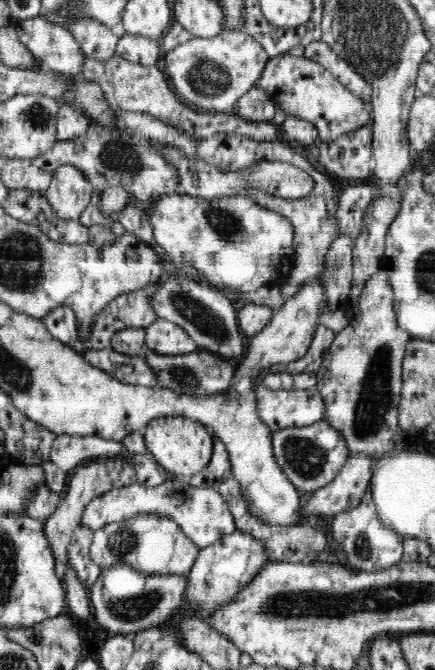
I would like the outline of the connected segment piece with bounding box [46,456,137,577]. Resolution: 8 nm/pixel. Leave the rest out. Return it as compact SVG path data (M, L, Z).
M116 457L99 458L90 460L85 464L76 467L67 475L65 481L66 487L57 509L46 519L47 539L51 541L52 551L55 552L56 572L60 577L66 570L68 562L67 548L74 532L74 529L81 524L86 505L102 493L114 490L116 488L127 487L137 483L137 476L134 466L127 459Z

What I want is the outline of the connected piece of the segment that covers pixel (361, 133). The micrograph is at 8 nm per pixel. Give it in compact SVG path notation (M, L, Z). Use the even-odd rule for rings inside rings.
M369 123L358 131L342 134L328 142L328 156L332 160L325 168L333 178L339 178L345 185L369 181L373 165L372 130L373 125Z

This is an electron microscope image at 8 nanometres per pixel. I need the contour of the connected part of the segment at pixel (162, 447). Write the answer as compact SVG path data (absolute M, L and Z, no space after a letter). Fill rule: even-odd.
M160 416L159 419L151 420L143 433L147 450L168 473L179 478L189 478L203 472L211 464L215 452L213 433L196 420L185 416Z

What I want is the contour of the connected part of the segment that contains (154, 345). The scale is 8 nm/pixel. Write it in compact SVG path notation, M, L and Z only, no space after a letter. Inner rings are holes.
M157 319L145 329L145 348L164 356L188 355L198 351L195 340L173 322Z

